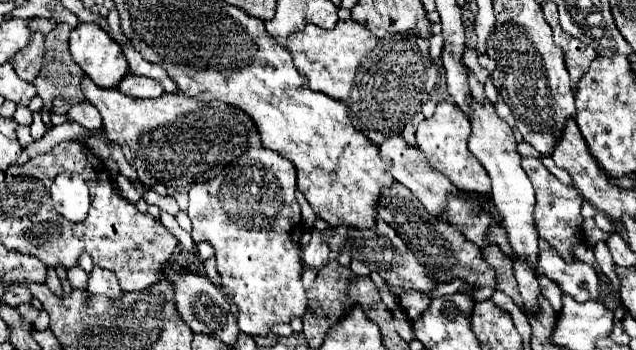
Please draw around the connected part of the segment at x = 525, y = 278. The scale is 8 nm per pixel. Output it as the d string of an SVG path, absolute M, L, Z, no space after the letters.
M471 97L471 135L469 135L469 151L481 161L481 165L487 169L493 189L491 199L495 201L497 211L503 215L503 229L507 231L507 237L511 241L511 247L517 255L515 259L515 277L519 283L521 297L525 301L525 307L529 311L537 311L537 295L541 295L541 289L537 285L537 275L533 273L533 265L537 263L537 229L533 225L533 209L535 209L535 193L529 177L521 169L521 155L517 151L517 143L513 137L511 127L497 115L495 105L491 101L479 103Z

